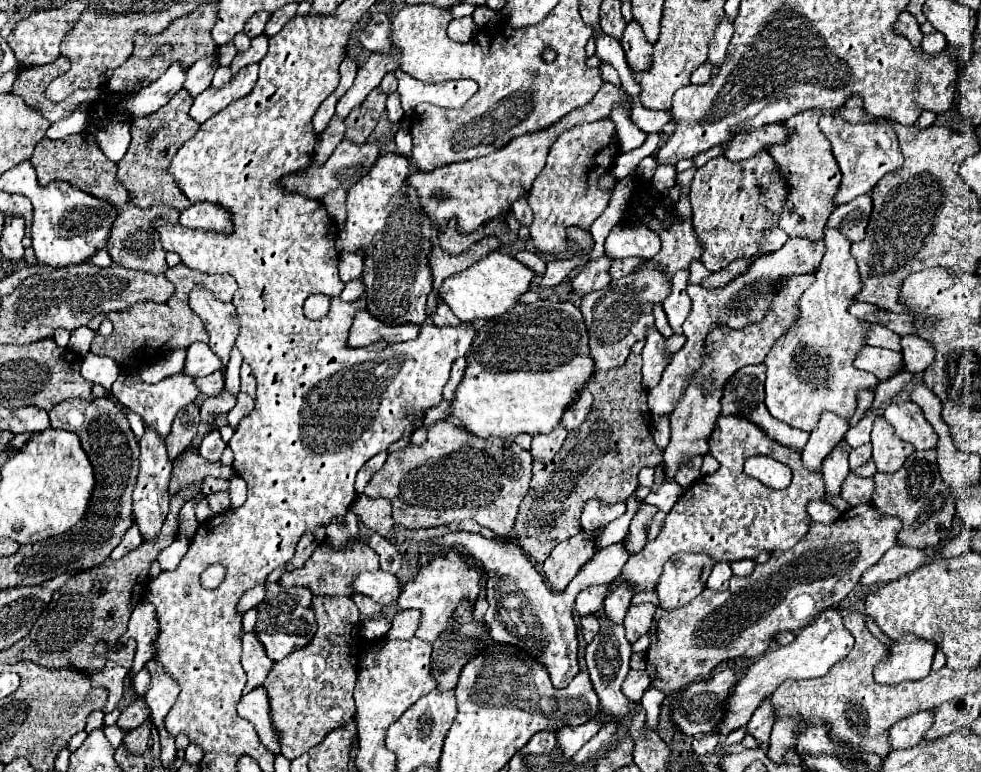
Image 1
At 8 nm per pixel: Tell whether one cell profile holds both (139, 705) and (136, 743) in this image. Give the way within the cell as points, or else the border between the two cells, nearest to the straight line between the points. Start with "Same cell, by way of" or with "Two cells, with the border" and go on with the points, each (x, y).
Two cells, with the border (124, 734), (130, 733), (131, 731), (138, 729), (144, 722), (149, 721)

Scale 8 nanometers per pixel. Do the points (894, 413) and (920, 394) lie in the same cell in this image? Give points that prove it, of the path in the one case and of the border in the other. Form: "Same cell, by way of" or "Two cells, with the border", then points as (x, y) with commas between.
Two cells, with the border (910, 400), (923, 408), (927, 421), (931, 423), (933, 429), (939, 434)

